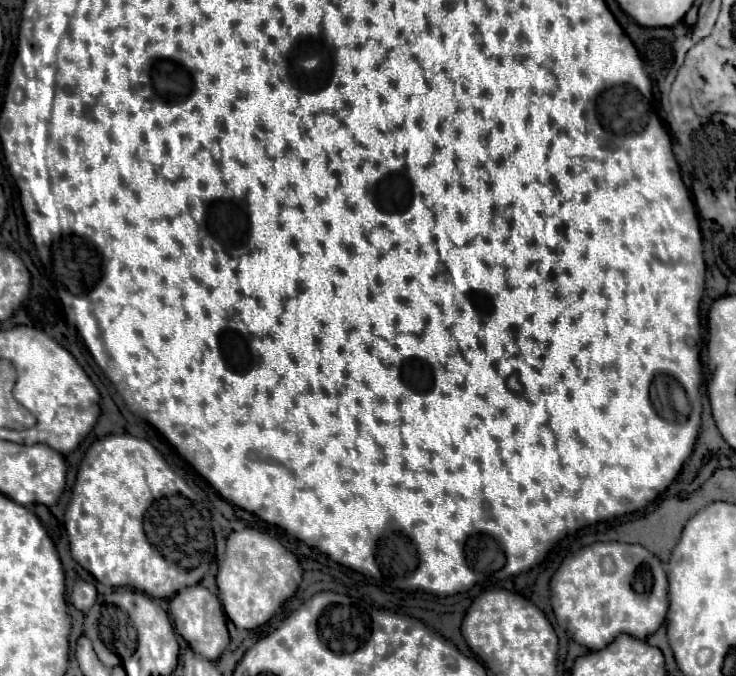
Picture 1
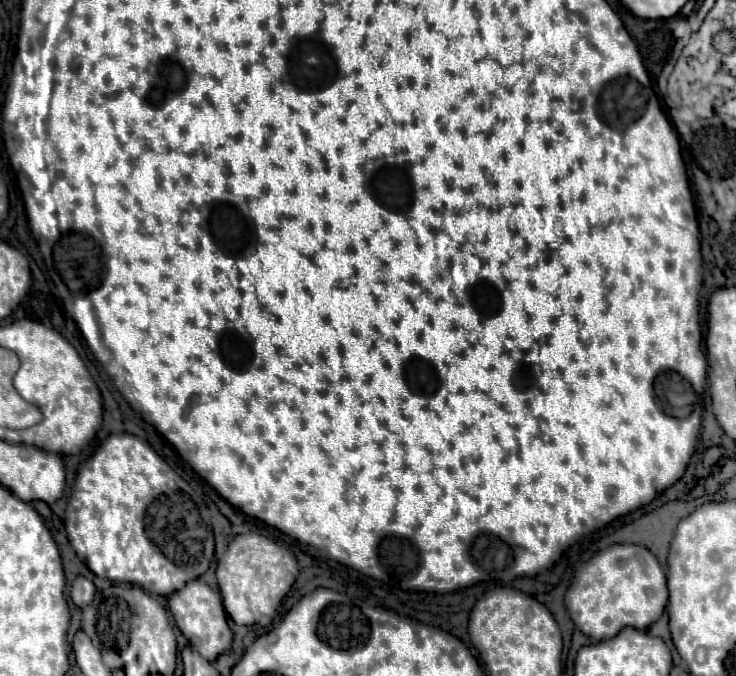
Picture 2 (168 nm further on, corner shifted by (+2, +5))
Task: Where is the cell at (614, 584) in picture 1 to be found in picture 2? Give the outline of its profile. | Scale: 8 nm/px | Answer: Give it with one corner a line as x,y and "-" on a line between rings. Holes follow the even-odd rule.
610,545
590,561
578,561
574,565
574,579
564,595
570,619
592,641
610,639
622,627
648,629
662,617
666,603
666,575
658,559
640,545

